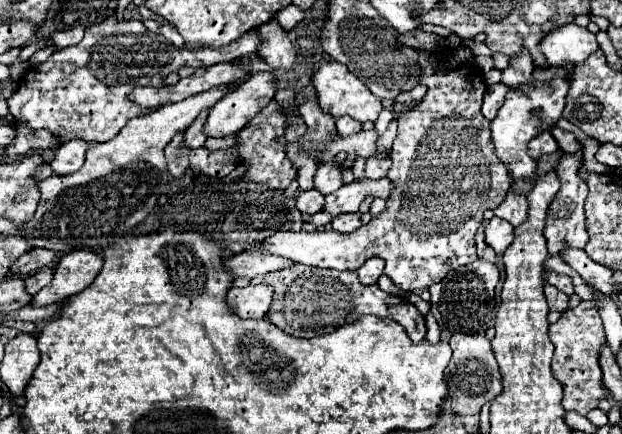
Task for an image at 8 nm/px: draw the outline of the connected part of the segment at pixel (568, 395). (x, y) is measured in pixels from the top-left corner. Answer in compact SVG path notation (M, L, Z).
M582 301L576 309L564 311L562 317L550 325L548 335L556 347L552 359L552 373L564 387L562 405L566 411L578 411L586 415L590 409L598 407L598 401L602 397L606 397L602 391L602 371L598 365L600 345L604 345L606 335L602 319L598 315L598 307L594 305L594 301Z

